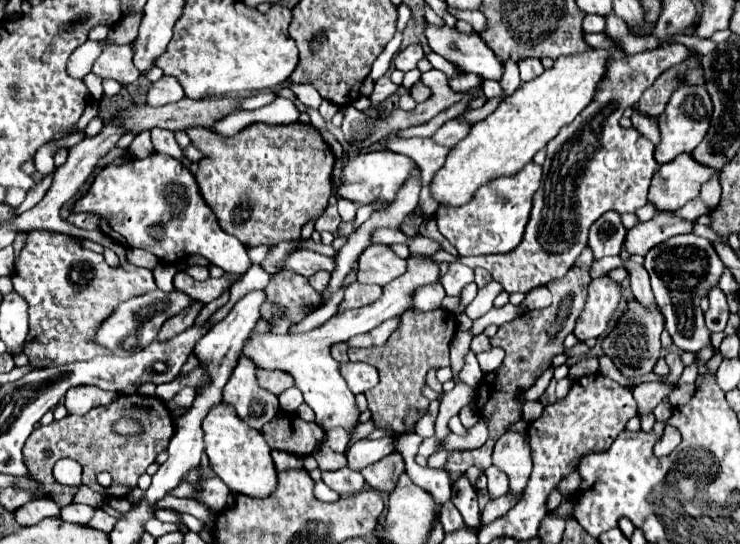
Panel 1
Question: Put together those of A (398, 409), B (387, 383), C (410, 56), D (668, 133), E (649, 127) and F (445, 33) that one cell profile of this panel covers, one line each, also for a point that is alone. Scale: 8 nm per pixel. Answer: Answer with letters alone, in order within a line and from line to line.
A B
C
D
E
F

